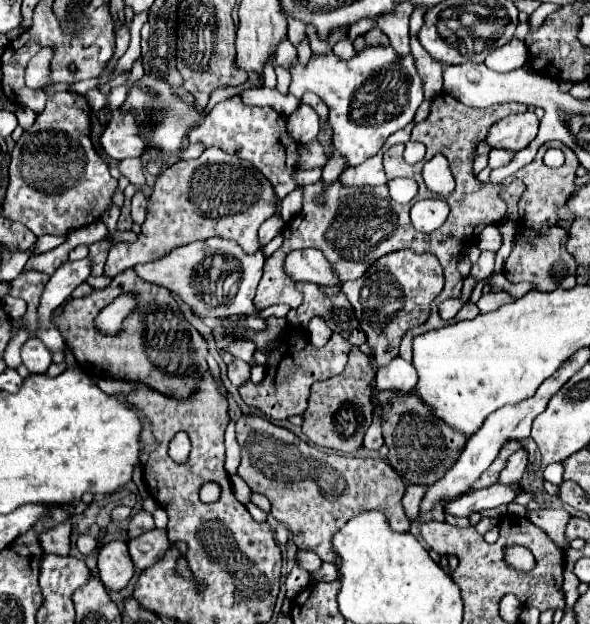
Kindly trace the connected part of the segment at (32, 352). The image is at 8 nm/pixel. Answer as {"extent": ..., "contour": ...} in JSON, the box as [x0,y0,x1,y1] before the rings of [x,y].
{"extent":[22,338,52,374],"contour":[[[28,338],[26,344],[22,344],[22,364],[34,372],[34,374],[44,374],[52,362],[52,354],[44,348],[42,340],[36,338]]]}

